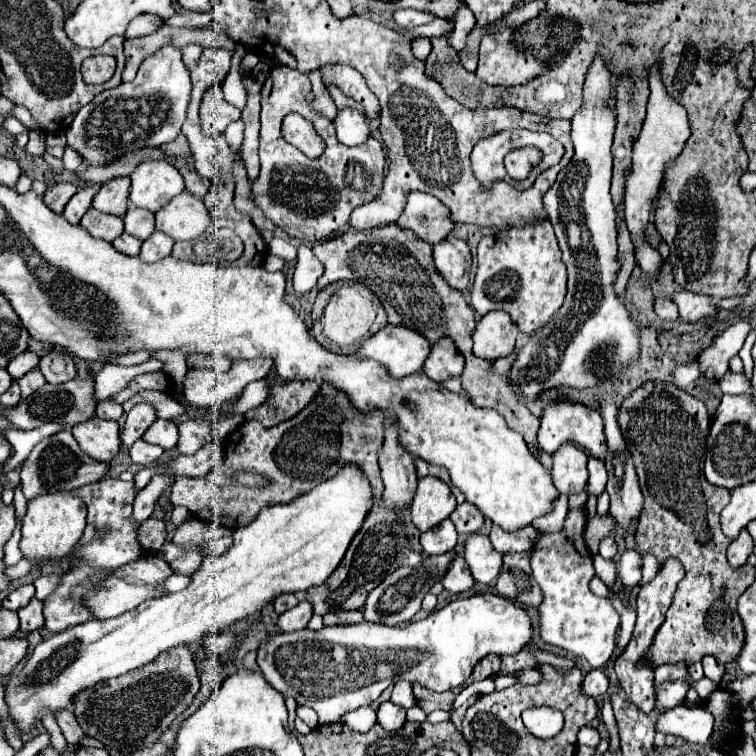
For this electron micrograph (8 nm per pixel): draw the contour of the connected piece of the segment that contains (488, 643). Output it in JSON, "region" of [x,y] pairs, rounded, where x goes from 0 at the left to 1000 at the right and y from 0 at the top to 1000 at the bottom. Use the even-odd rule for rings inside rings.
{"region":[[[628,786],[620,791],[607,791],[586,802],[583,807],[567,812],[557,823],[544,823],[538,828],[504,828],[478,823],[472,828],[435,828],[425,833],[396,833],[385,839],[356,841],[343,857],[343,884],[351,899],[374,921],[390,923],[393,931],[409,934],[422,944],[422,958],[448,955],[454,944],[472,939],[475,934],[488,934],[504,915],[528,902],[554,902],[573,915],[591,915],[610,907],[620,894],[626,881],[644,865],[681,868],[700,854],[705,841],[705,823],[694,810],[692,799],[671,794],[660,786]]]}

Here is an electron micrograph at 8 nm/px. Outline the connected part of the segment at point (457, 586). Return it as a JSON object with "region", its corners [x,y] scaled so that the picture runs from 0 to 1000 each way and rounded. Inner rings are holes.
{"region":[[[604,735],[599,741],[599,749],[594,751],[594,759],[586,765],[586,775],[597,783],[597,786],[610,786],[623,780],[628,772],[618,743],[612,741],[612,735]]]}

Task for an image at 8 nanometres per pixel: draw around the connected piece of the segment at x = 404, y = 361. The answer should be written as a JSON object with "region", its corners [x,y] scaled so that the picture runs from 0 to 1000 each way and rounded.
{"region":[[[512,429],[499,442],[485,447],[470,466],[475,474],[491,474],[509,484],[515,497],[536,500],[560,487],[570,455],[538,431]]]}

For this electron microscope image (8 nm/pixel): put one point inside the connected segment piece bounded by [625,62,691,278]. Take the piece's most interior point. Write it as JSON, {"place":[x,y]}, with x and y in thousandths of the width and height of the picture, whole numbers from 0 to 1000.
{"place":[880,172]}

